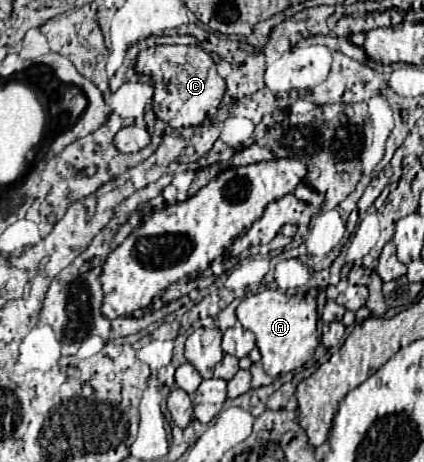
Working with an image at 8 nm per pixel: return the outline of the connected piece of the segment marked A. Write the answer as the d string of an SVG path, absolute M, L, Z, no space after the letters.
M264 289L256 295L242 299L236 307L236 317L244 329L250 329L256 335L256 347L262 355L262 365L270 377L300 369L306 361L312 359L314 349L320 343L316 331L316 295L286 295L276 289Z

